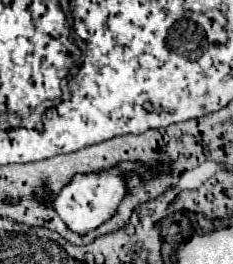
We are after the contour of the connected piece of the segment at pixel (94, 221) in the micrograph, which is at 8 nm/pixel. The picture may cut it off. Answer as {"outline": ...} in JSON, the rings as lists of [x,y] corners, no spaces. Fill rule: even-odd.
{"outline":[[[135,161],[119,163],[119,167],[109,167],[107,171],[97,171],[97,173],[75,173],[71,177],[71,181],[57,195],[51,195],[47,189],[43,189],[37,193],[39,195],[37,201],[43,203],[45,207],[51,207],[53,211],[57,211],[59,217],[65,221],[65,225],[73,233],[83,237],[89,231],[95,231],[97,227],[107,223],[117,213],[119,203],[129,193],[127,191],[127,179],[133,175],[137,175],[143,183],[149,183],[159,173],[153,167],[149,167],[145,163],[135,163]]]}

